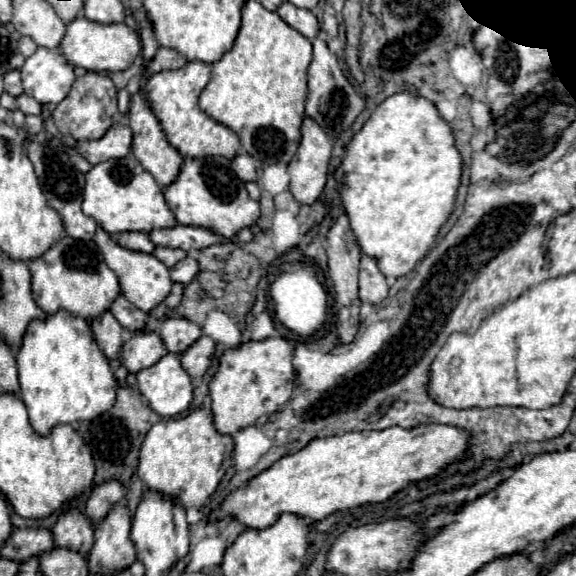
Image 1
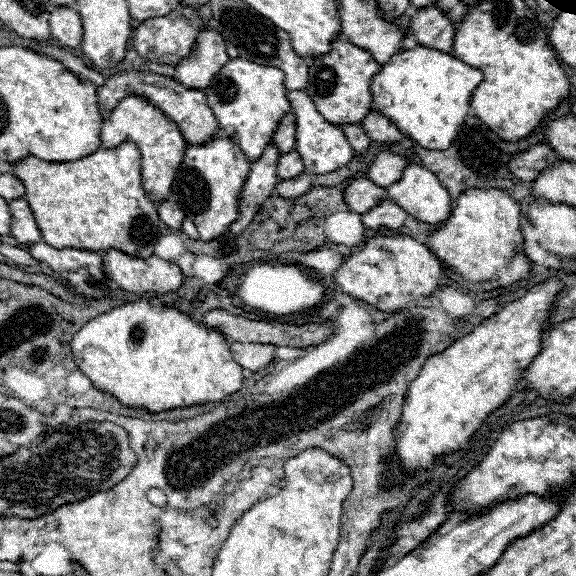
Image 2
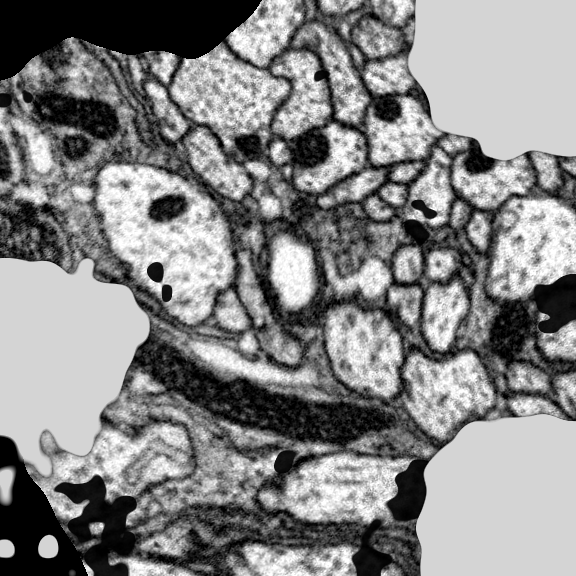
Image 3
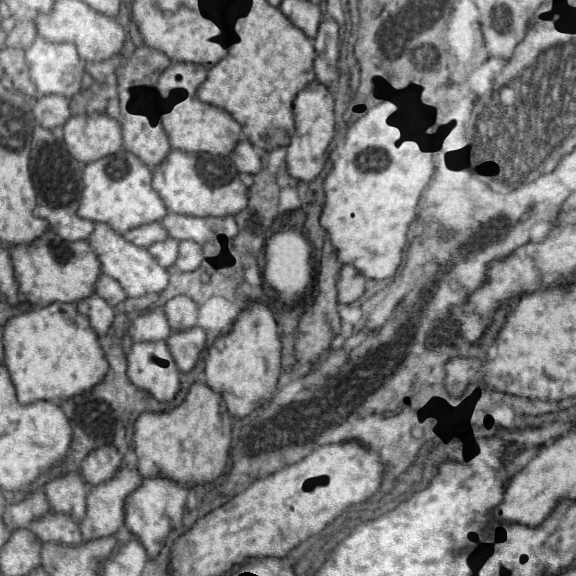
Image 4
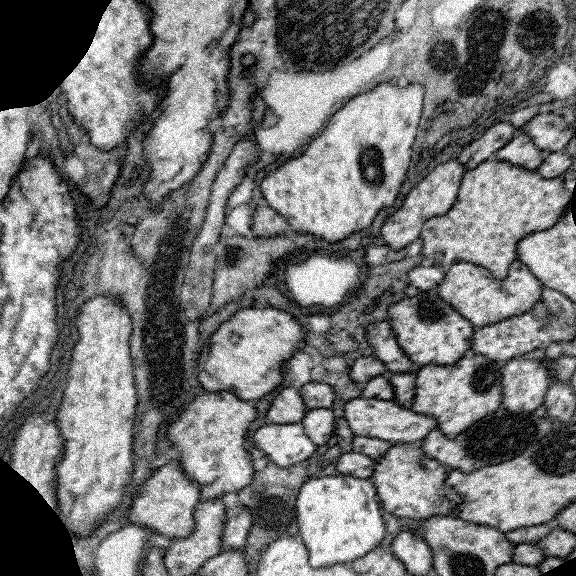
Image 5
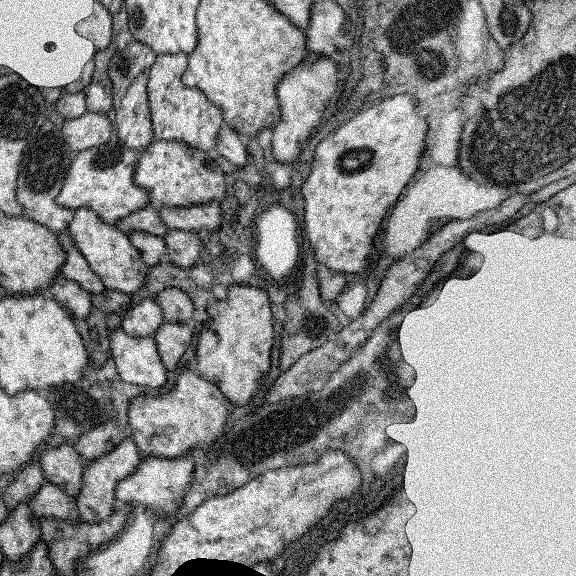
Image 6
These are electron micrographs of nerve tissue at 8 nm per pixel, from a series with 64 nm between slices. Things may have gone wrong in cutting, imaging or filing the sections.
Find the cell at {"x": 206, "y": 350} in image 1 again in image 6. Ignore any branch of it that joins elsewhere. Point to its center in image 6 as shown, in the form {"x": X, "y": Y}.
{"x": 171, "y": 340}

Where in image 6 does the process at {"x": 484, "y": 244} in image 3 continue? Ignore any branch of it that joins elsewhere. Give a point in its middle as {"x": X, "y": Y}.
{"x": 66, "y": 292}

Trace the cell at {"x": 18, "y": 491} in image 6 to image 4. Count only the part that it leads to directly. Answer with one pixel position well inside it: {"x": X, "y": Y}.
{"x": 18, "y": 516}

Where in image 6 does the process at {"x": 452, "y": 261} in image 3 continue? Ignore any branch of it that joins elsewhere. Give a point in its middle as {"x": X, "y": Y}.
{"x": 140, "y": 321}

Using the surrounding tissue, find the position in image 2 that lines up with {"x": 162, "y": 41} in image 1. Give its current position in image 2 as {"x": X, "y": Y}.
{"x": 91, "y": 93}

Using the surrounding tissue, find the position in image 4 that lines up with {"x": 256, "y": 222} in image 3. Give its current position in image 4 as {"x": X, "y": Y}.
{"x": 305, "y": 215}

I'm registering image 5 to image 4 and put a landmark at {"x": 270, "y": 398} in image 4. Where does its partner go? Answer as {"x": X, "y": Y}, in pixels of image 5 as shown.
{"x": 196, "y": 347}

